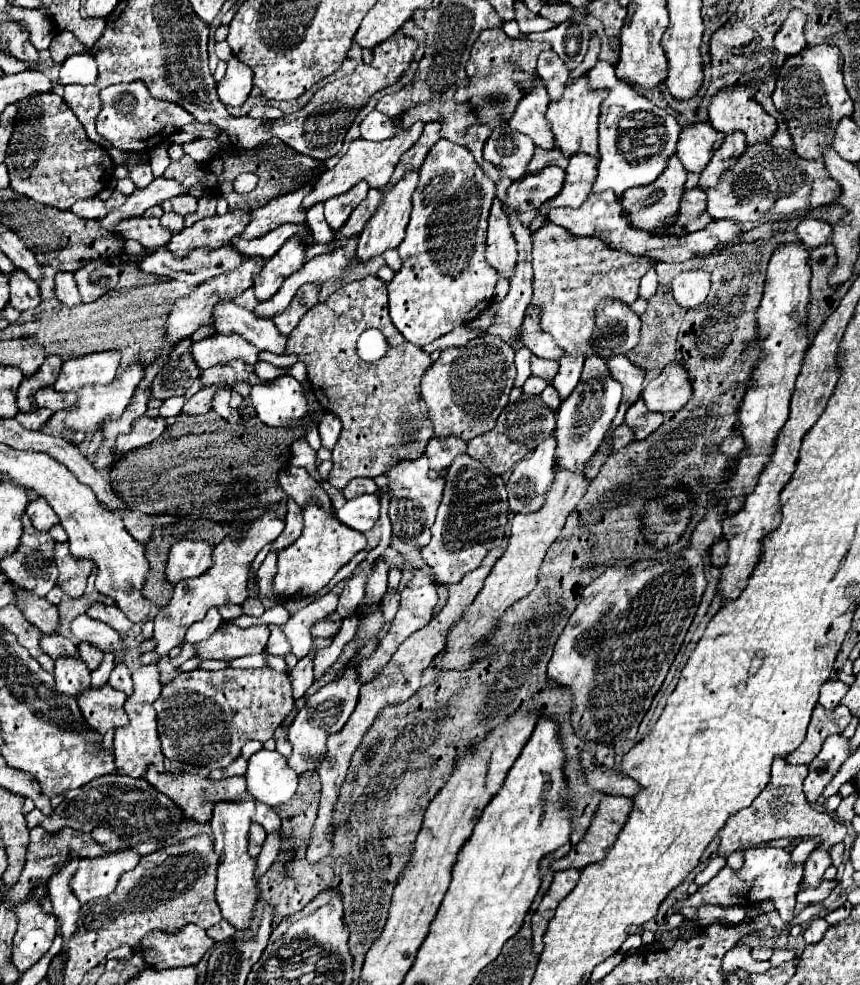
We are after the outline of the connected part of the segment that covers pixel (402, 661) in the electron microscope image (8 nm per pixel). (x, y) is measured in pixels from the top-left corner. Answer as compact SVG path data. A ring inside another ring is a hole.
M502 541L502 545L498 549L494 549L494 553L490 553L490 557L486 557L486 561L482 563L482 569L476 569L474 573L468 573L468 577L466 577L466 581L462 581L462 585L450 585L448 587L450 599L442 607L442 611L438 615L434 615L434 621L430 621L430 625L426 625L424 629L416 631L414 635L410 635L398 647L394 657L388 661L388 667L384 667L382 673L374 681L370 681L370 683L360 687L360 699L358 699L358 705L356 705L352 717L344 725L342 733L334 733L334 737L330 737L330 741L328 741L328 751L330 751L330 757L334 757L334 765L322 765L322 769L318 771L320 781L322 781L322 797L320 797L320 805L318 805L318 819L316 819L316 823L312 827L312 833L310 833L310 839L308 839L308 849L306 849L308 861L316 863L316 861L320 861L322 857L326 857L332 851L332 833L334 833L334 827L336 827L334 819L332 819L332 811L336 807L336 801L338 801L342 783L346 779L352 755L358 749L358 745L362 743L362 737L368 733L368 729L378 719L378 715L382 713L384 707L400 705L400 703L408 701L420 689L422 671L432 663L432 659L438 653L442 653L442 645L446 643L448 631L452 629L452 625L456 625L462 619L464 611L472 605L472 601L476 599L476 595L480 593L480 589L484 585L484 579L488 577L490 569L498 561L498 557L504 553L504 549L506 549L506 541Z

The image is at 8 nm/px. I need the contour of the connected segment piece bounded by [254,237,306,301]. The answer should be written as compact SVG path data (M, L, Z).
M296 237L286 241L280 253L268 259L262 271L258 273L258 277L254 279L256 299L258 301L272 299L278 293L284 279L296 273L304 265L304 255L306 255L306 249L302 249L302 241L298 241Z

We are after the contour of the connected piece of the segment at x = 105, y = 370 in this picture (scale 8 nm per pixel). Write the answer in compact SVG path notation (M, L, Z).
M118 351L90 353L86 357L64 361L60 375L52 387L62 393L70 393L88 385L108 385L110 381L114 381L118 365Z

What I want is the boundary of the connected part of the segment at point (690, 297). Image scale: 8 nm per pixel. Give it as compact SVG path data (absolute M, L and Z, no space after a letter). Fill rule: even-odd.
M702 269L680 273L672 281L672 291L680 307L692 309L706 301L708 291L710 291L710 275Z

